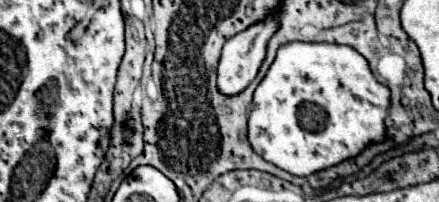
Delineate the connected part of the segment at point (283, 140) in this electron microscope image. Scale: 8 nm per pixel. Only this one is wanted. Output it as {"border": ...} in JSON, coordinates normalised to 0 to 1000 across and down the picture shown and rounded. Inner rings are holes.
{"border":[[[663,203],[636,233],[622,322],[576,460],[576,540],[567,559],[567,708],[604,797],[667,866],[699,876],[800,787],[818,767],[836,708],[859,708],[872,688],[882,510],[886,441],[850,381],[831,282],[804,233]]]}

